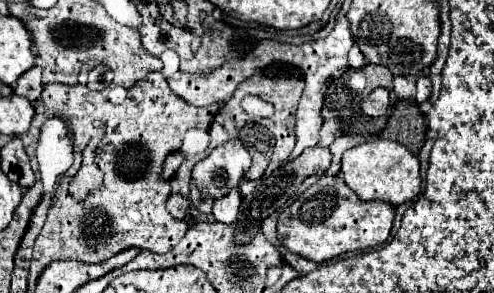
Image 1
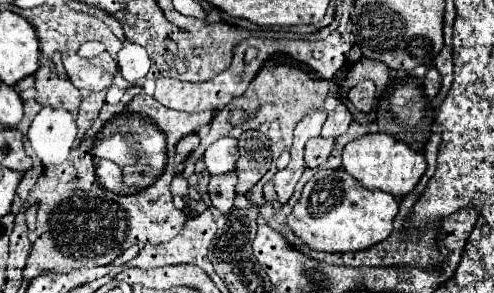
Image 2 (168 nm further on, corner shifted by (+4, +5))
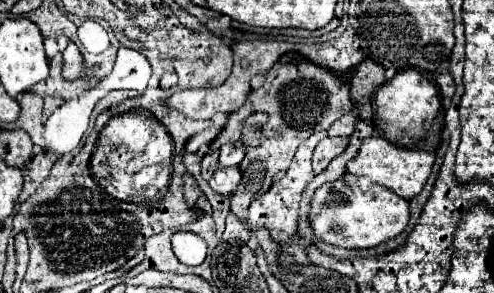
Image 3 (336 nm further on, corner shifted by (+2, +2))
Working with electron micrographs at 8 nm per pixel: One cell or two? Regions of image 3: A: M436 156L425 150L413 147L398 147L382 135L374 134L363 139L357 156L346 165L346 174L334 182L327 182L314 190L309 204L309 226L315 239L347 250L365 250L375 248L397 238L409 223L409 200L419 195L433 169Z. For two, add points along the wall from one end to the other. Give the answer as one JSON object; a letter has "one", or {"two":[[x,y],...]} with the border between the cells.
{"A":{"two":[[346,173],[368,177],[374,183],[384,185],[408,201]]}}

